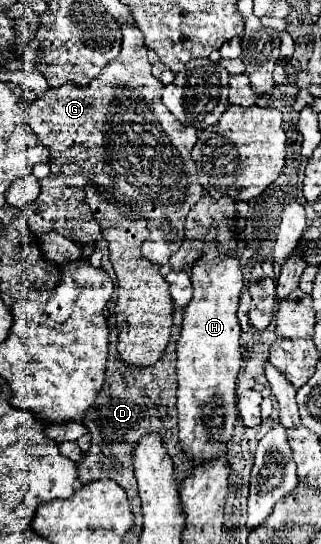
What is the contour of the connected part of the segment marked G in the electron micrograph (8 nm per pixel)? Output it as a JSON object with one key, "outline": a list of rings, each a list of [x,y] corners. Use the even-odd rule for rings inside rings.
{"outline":[[[121,26],[121,32],[123,42],[119,56],[111,60],[103,68],[103,72],[89,82],[89,86],[65,84],[59,88],[49,88],[41,98],[37,98],[29,106],[27,120],[33,132],[41,138],[43,146],[47,146],[51,152],[49,160],[51,174],[41,178],[41,196],[33,204],[23,208],[23,214],[35,236],[59,232],[61,236],[73,240],[75,244],[96,245],[101,238],[101,229],[89,214],[89,208],[85,206],[85,186],[87,182],[93,182],[101,192],[113,194],[115,204],[143,210],[149,228],[149,238],[147,242],[141,244],[141,254],[145,260],[163,266],[179,250],[183,242],[185,218],[203,192],[203,188],[197,182],[197,172],[191,158],[191,148],[197,142],[197,130],[193,126],[181,124],[163,106],[161,102],[163,84],[151,74],[147,48],[143,44],[139,28]]]}

